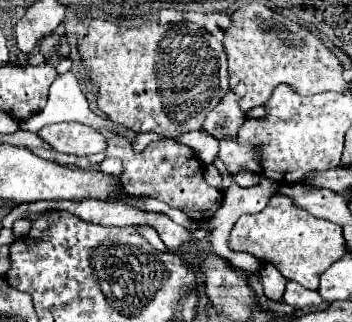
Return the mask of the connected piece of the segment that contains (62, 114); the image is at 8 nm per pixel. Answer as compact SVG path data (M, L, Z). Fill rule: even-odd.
M66 72L52 82L48 104L44 106L44 110L40 114L28 118L28 122L20 122L20 130L38 132L46 124L68 122L68 120L88 124L94 130L116 130L126 138L134 138L134 132L124 130L122 126L112 124L108 118L102 118L102 116L90 112L86 96L82 94L78 80L72 72Z

